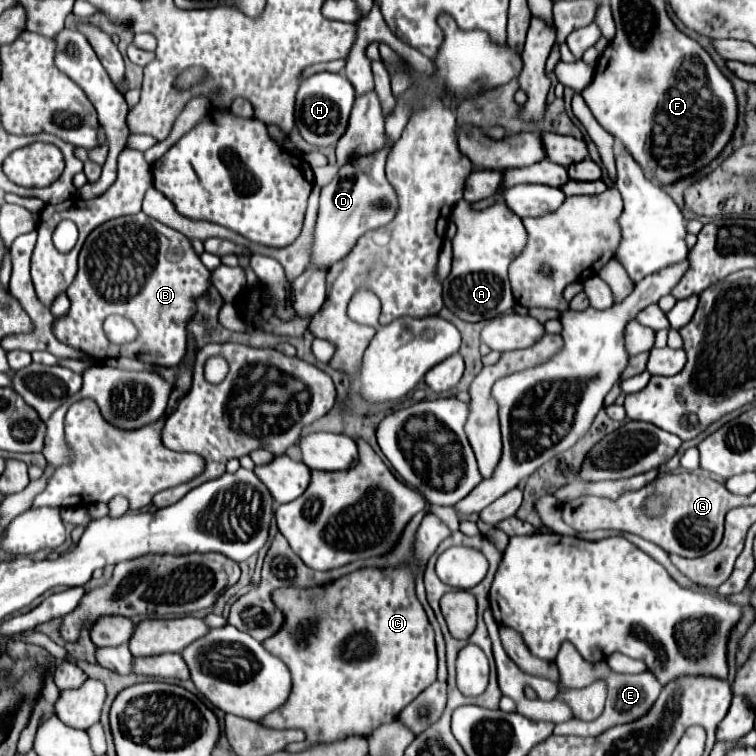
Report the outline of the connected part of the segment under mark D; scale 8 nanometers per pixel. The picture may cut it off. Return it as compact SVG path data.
M389 149L365 155L345 165L339 175L321 189L319 213L311 243L309 265L315 269L329 269L333 263L347 257L361 235L387 225L397 213L397 195L385 177L385 159Z

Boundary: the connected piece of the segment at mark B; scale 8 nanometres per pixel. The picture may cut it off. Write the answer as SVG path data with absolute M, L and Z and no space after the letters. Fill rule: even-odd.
M145 213L117 217L93 229L85 239L79 253L77 277L67 291L71 311L65 319L55 321L55 335L61 343L81 349L97 361L125 355L141 357L155 365L177 365L187 351L187 323L197 311L195 299L205 295L209 287L211 271L195 255L185 235ZM127 297L141 301L127 301ZM127 303L139 303L129 305L129 309L135 309L131 315L127 315ZM115 313L133 319L139 331L135 341L115 345L107 339L103 321Z

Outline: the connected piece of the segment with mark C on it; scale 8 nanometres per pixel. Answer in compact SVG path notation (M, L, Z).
M399 567L399 569L361 569L361 571L353 571L351 575L341 577L339 581L323 587L323 589L311 589L311 591L303 591L303 589L279 589L273 593L273 601L279 609L283 609L283 613L287 615L285 625L281 627L281 631L277 635L273 635L271 639L263 641L265 649L269 649L269 653L277 655L281 661L285 661L285 665L291 671L293 677L293 691L289 695L289 701L285 703L285 707L269 713L261 723L273 729L303 729L307 733L305 743L297 743L297 747L293 747L295 751L303 751L311 745L317 743L329 743L329 741L337 741L349 735L369 735L373 729L377 729L381 723L393 721L423 689L427 689L435 679L437 679L437 655L435 655L435 639L433 639L433 627L427 621L427 615L421 607L421 603L415 597L415 583L413 583L413 569L411 567Z

